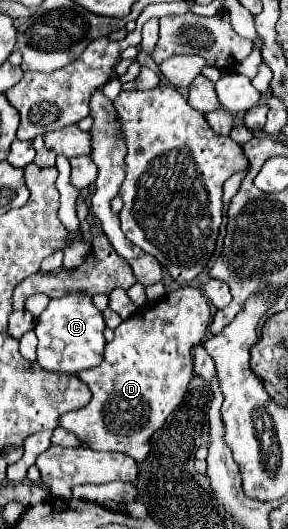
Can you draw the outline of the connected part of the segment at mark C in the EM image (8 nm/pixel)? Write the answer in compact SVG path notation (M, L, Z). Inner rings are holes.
M65 294L61 298L53 298L37 320L35 328L35 334L39 338L37 362L47 372L69 376L87 368L95 368L103 360L105 348L103 330L105 330L103 314L93 306L89 294Z

